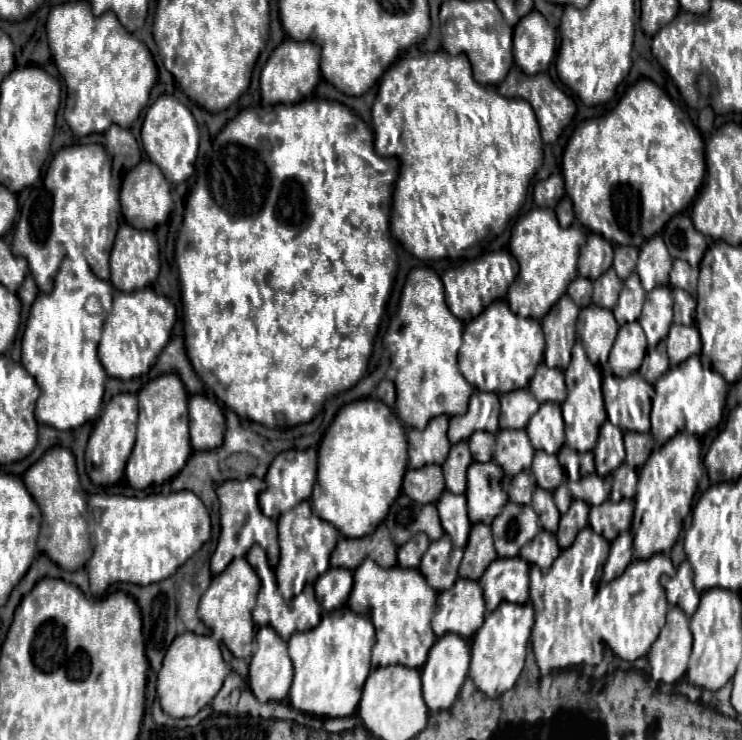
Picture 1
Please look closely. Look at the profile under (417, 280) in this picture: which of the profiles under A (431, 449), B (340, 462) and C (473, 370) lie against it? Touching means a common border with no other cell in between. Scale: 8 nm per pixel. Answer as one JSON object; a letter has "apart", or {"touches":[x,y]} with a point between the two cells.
{"A":{"touches":[432,418]},"B":{"touches":[399,419]},"C":{"touches":[457,361]}}

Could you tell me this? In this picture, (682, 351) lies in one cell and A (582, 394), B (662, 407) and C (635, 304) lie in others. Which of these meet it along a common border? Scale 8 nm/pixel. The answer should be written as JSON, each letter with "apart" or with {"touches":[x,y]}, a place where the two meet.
{"A":"apart","B":{"touches":[685,359]},"C":"apart"}

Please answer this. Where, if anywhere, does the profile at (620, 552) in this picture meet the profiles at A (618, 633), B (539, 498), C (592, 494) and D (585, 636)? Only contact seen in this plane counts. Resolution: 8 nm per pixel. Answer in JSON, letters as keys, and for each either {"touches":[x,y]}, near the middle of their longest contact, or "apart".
{"A":{"touches":[621,573]},"B":"apart","C":"apart","D":{"touches":[604,563]}}

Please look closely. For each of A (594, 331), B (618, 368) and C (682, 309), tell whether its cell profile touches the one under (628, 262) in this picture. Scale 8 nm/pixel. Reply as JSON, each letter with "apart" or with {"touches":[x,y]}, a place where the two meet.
{"A":"apart","B":"apart","C":"apart"}

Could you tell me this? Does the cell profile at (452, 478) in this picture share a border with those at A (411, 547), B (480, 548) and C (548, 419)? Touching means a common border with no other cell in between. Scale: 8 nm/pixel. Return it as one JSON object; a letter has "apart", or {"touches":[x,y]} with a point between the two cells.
{"A":"apart","B":"apart","C":"apart"}

